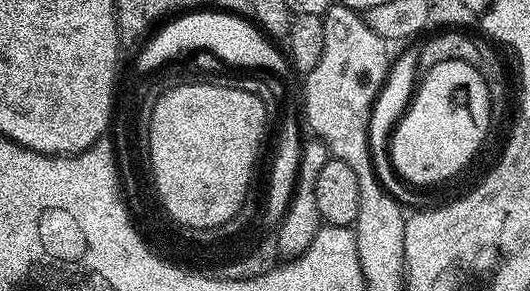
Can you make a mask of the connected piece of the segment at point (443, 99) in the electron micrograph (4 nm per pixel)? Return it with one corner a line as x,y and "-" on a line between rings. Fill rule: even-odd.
443,60
435,68
424,71
419,85
391,135
391,157
393,166
404,181
417,188
433,186
453,178
469,161
478,156
489,124
489,92
486,75
480,69
463,60

